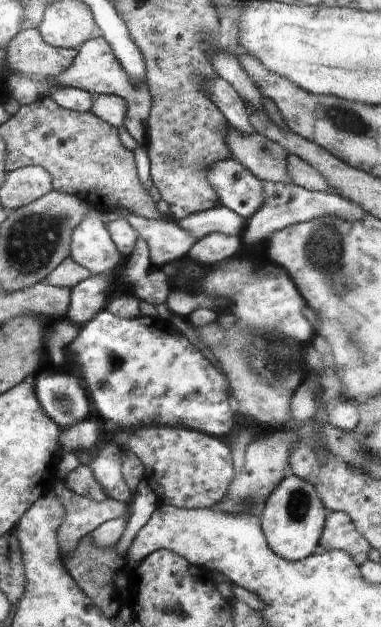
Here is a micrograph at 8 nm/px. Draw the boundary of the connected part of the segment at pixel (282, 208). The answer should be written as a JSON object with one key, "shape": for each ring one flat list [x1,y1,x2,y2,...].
{"shape":[[262,182,265,190,265,204,246,222,246,228,241,234,244,248,241,254,251,253,266,246,266,240,277,230,287,226,309,221,316,217,340,218,349,221,363,219,365,209,360,205,351,203,336,193,326,191,313,191,302,188,296,183]]}

